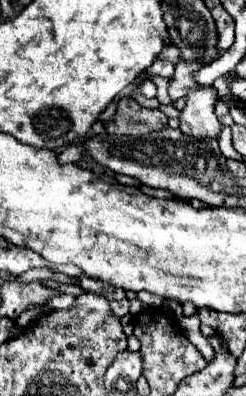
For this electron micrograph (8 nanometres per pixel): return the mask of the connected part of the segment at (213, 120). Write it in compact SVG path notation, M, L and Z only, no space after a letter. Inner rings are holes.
M200 87L196 91L186 93L186 107L180 115L180 131L186 133L186 137L218 139L222 125L214 115L216 101L218 93L214 87Z

